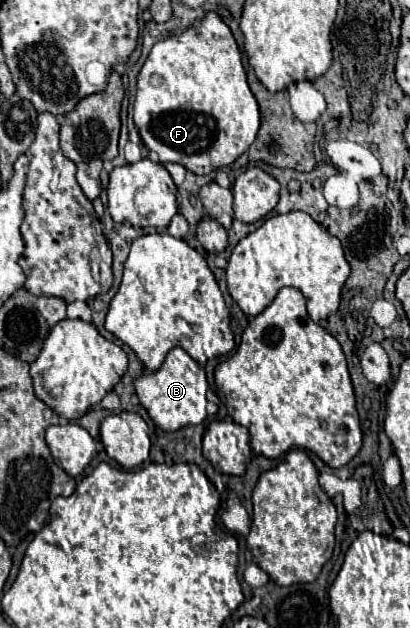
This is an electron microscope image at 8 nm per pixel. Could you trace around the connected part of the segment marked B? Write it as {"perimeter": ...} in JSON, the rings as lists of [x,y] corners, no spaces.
{"perimeter":[[[181,347],[167,353],[161,369],[137,377],[135,391],[149,417],[163,431],[177,431],[185,425],[197,425],[218,412],[219,399],[208,384],[204,367]]]}

